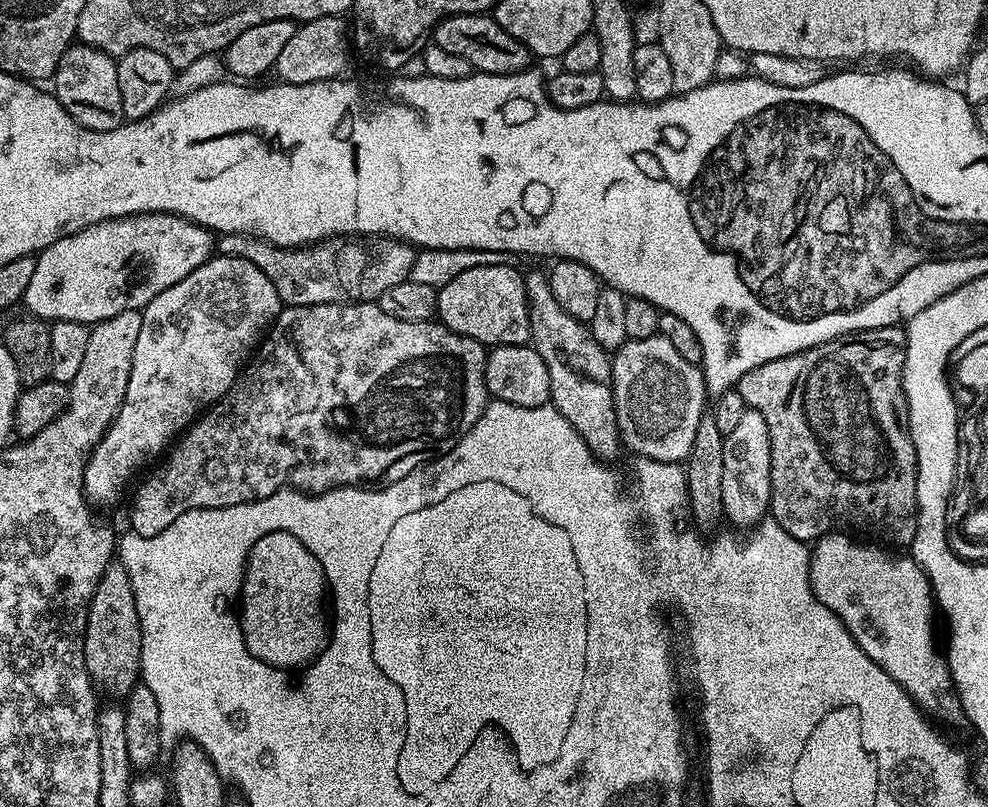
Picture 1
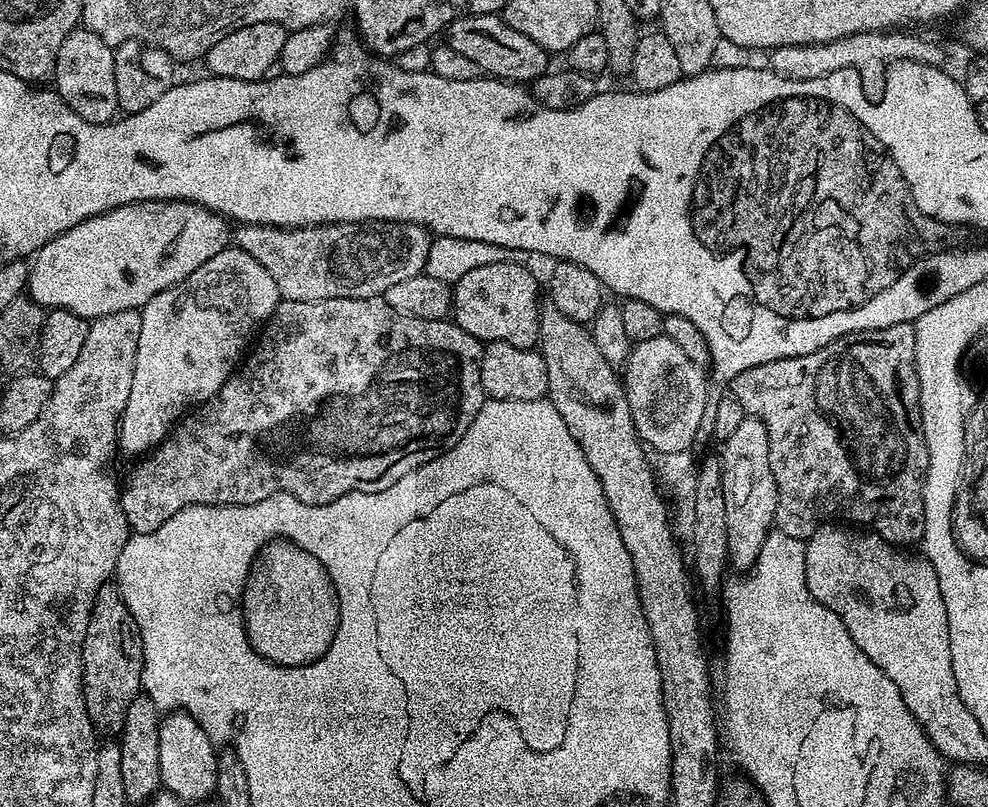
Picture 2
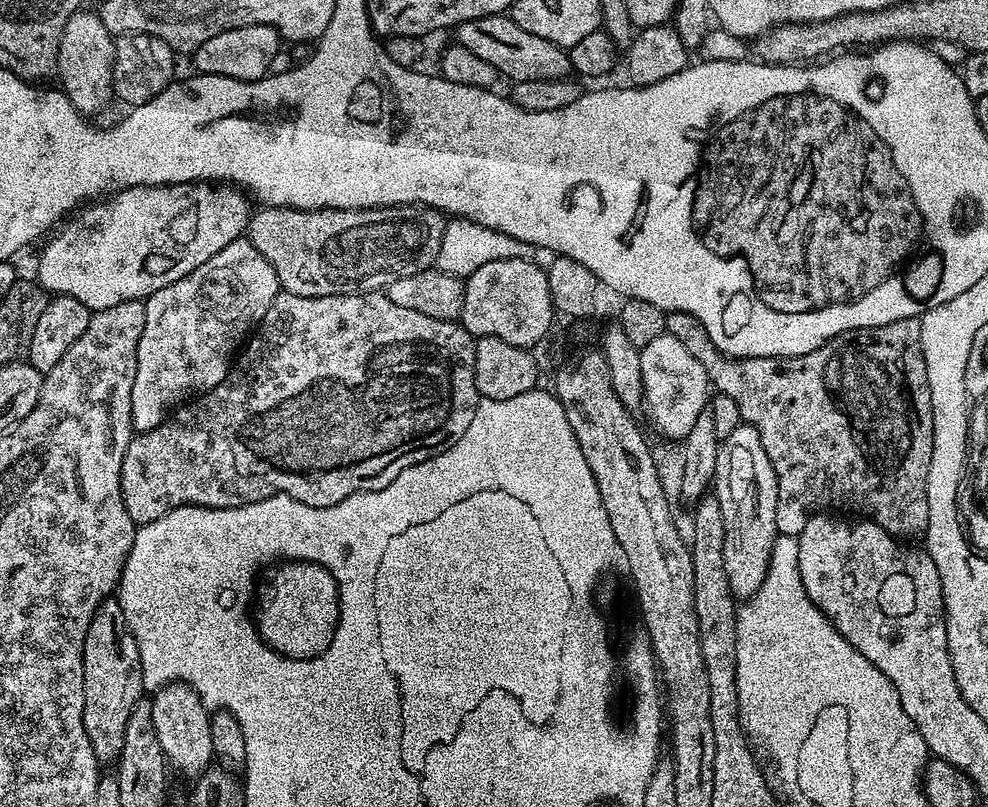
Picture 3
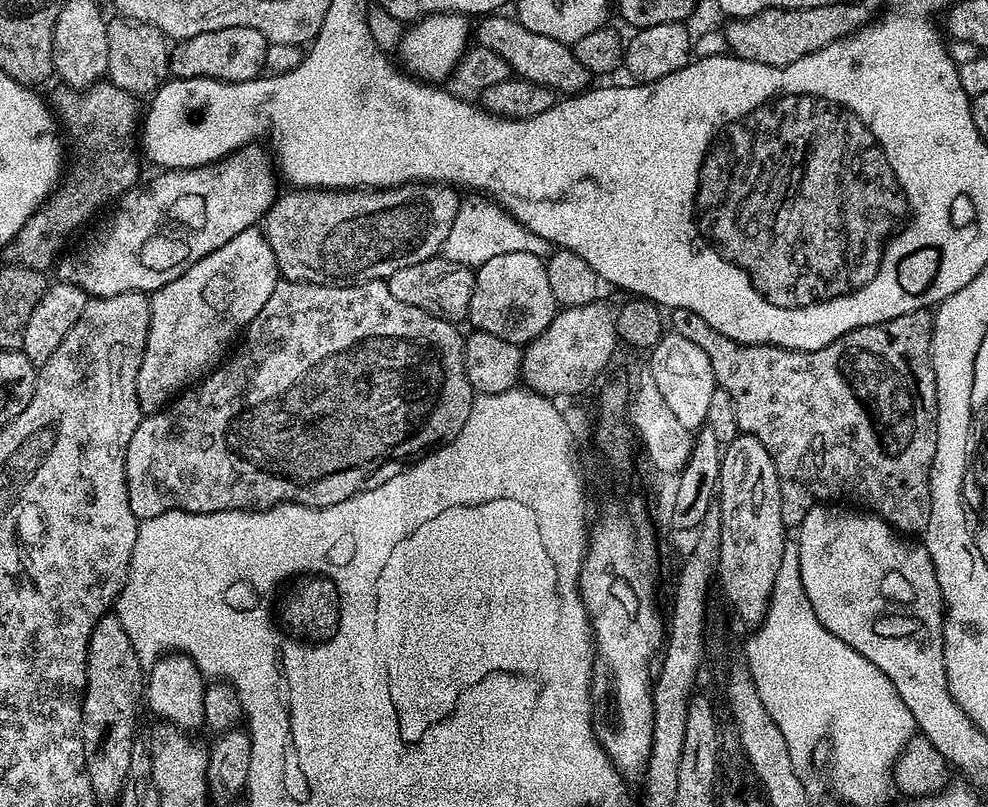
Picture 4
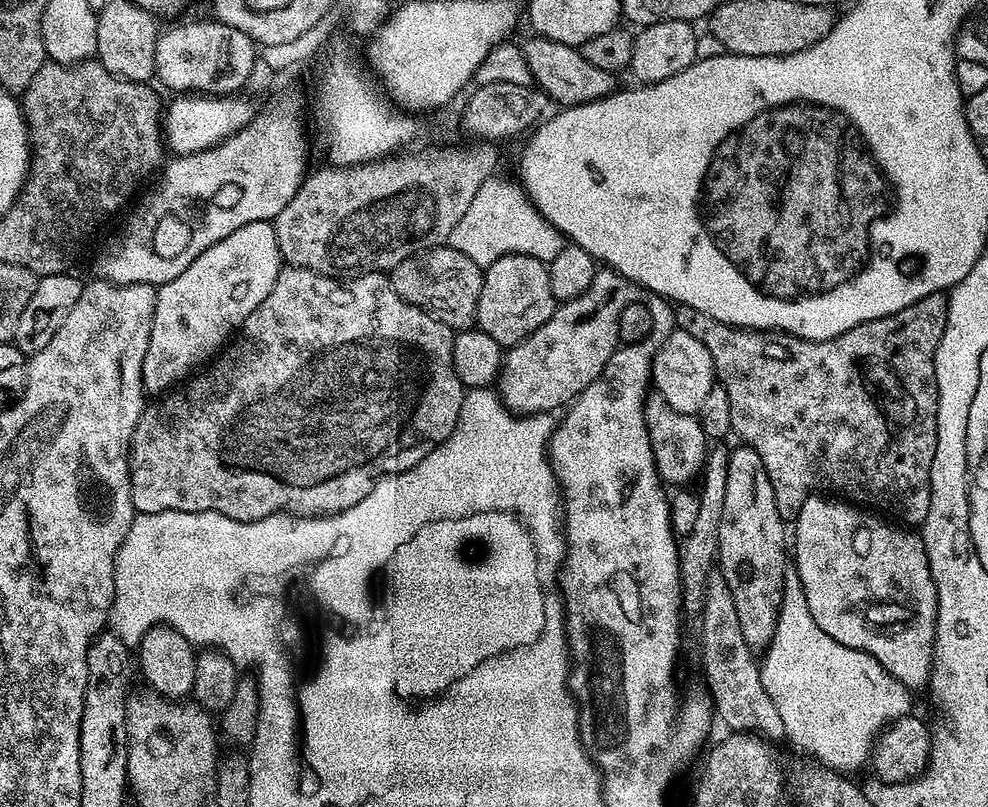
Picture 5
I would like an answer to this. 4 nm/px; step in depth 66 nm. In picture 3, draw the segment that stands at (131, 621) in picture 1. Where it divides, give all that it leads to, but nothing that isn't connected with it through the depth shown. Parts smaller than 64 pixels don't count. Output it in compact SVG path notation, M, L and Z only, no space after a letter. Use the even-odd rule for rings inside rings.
M109 598L101 602L98 610L94 614L94 618L90 618L90 630L86 630L86 638L84 639L84 649L82 650L82 666L84 667L84 701L82 702L82 722L86 726L86 738L90 738L90 746L94 748L94 754L97 761L101 765L111 765L113 762L120 759L120 751L122 750L122 742L126 735L126 722L130 719L130 710L134 710L134 706L145 691L144 683L142 682L142 662L138 654L138 642L134 638L134 634L130 630L130 626L126 622L126 614L122 614L122 606L119 599Z

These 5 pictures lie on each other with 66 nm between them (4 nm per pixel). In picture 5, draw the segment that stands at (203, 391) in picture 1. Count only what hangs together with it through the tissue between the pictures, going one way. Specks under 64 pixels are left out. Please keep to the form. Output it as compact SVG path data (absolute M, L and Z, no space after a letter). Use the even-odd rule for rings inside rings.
M259 220L242 226L242 230L234 230L234 234L222 238L222 242L214 242L214 246L210 246L210 250L202 250L202 254L198 254L198 258L194 258L194 262L190 262L190 266L178 274L178 278L159 285L156 309L152 315L150 346L142 362L145 393L167 393L173 386L191 377L205 362L211 361L233 339L246 318L258 310L262 298L274 290L274 278L278 278L281 267L282 257L275 223Z

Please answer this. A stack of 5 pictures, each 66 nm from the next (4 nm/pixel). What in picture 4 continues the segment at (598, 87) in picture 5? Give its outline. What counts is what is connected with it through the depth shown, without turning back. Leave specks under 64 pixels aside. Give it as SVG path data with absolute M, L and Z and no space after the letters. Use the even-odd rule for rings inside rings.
M489 14L477 23L480 24L477 28L475 25L474 40L479 47L494 50L519 79L541 84L557 94L579 94L589 87L590 73L574 58L569 45L534 34L534 30L526 30L519 20L504 15L508 14Z

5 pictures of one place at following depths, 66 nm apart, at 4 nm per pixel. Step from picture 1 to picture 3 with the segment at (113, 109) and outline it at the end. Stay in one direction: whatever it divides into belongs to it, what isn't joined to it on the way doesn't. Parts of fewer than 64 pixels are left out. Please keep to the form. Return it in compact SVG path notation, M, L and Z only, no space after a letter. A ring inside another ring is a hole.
M78 10L72 15L62 30L62 38L58 46L55 75L57 77L60 76L59 87L68 95L68 100L72 105L81 114L89 114L88 112L100 112L108 103L113 103L112 71L114 70L114 50L116 49L116 42L114 33L106 30L106 26L101 22L99 13L95 11L84 11Z

